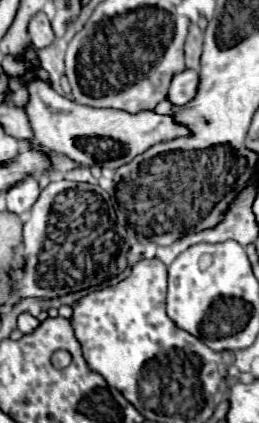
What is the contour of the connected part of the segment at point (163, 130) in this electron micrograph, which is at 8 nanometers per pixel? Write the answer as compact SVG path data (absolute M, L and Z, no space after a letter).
M41 80L29 82L27 90L29 90L29 104L25 106L25 112L33 128L33 140L45 146L47 150L61 152L69 156L73 162L83 166L119 168L157 142L171 140L177 136L189 136L189 130L183 124L173 122L171 116L155 114L153 110L129 114L121 110L99 110L81 106L57 94L47 82Z

